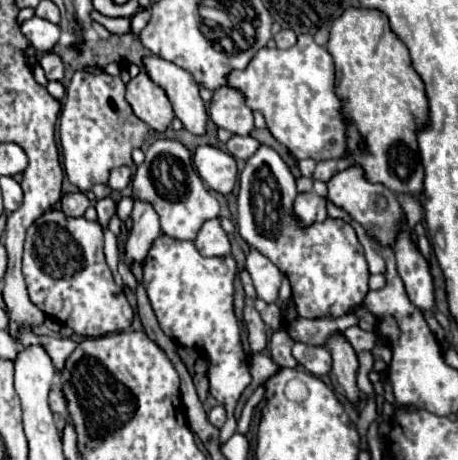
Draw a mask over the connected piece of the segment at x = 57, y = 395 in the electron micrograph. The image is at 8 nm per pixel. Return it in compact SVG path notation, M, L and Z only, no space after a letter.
M53 387L51 393L49 393L49 405L51 405L51 411L53 413L59 413L59 415L65 415L67 413L65 397L63 397L63 393L57 387Z

